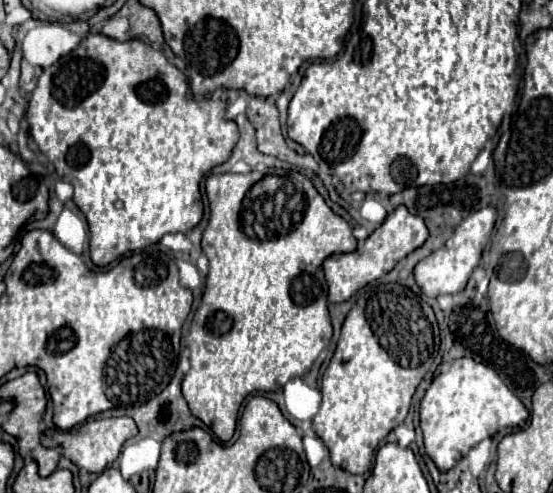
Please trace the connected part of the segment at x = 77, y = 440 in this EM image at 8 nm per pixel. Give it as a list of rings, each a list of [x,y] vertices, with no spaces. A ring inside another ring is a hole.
[[[131,417],[89,419],[83,425],[73,427],[71,431],[59,431],[59,429],[47,431],[45,433],[45,445],[49,445],[49,447],[61,445],[63,447],[63,455],[67,459],[71,459],[77,467],[93,471],[93,473],[101,473],[105,467],[109,467],[117,459],[123,443],[127,439],[135,437],[135,435],[137,435],[137,425],[135,425],[135,421]]]

